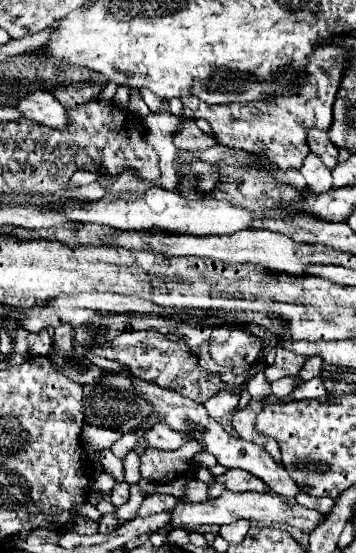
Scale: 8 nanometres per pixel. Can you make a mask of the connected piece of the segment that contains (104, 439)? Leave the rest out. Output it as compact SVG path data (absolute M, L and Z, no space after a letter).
M88 424L84 426L84 434L88 436L88 444L86 444L88 452L110 448L122 436L120 432L116 432L112 428L90 428Z

